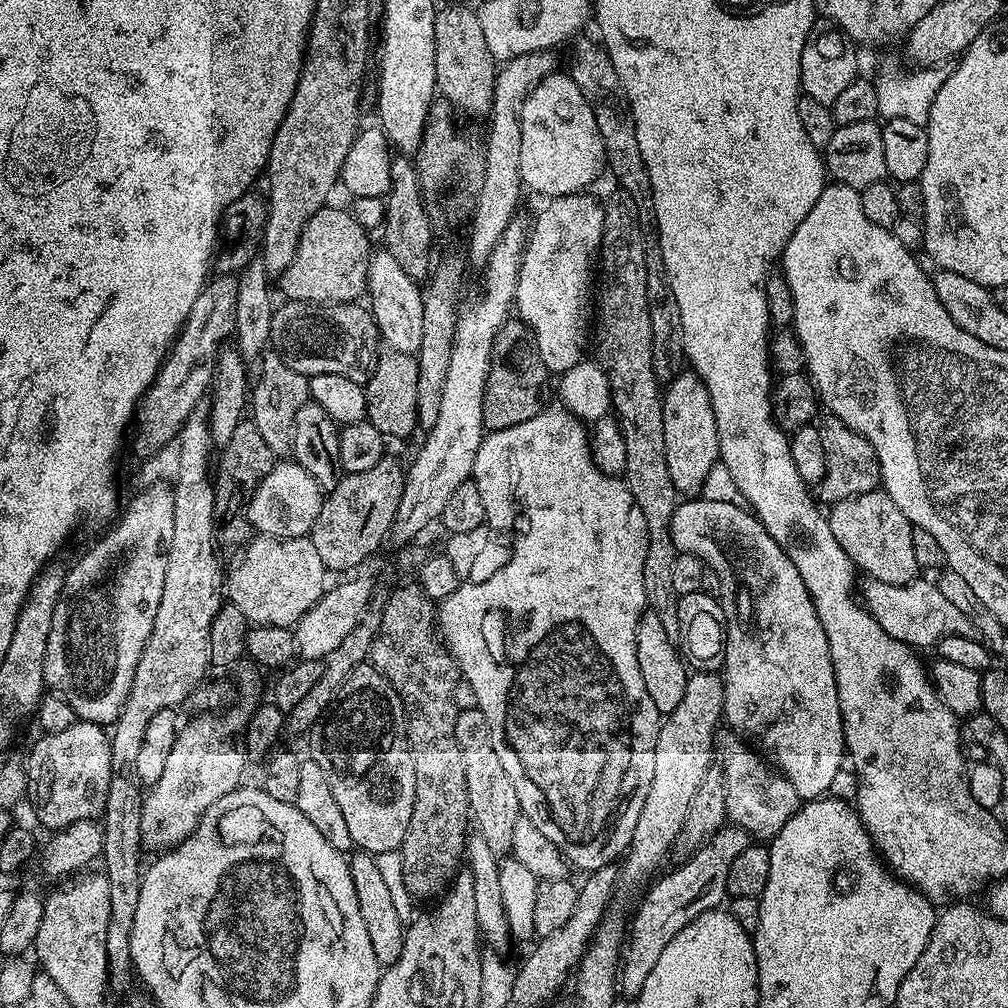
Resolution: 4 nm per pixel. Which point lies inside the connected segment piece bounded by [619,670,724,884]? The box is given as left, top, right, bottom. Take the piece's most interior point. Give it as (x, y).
(683, 754)

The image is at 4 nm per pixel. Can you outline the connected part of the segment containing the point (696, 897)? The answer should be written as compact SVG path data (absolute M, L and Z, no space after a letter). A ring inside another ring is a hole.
M735 826L719 828L703 846L683 861L681 868L661 875L656 885L645 894L636 908L636 917L630 920L630 931L626 936L626 947L622 952L622 965L618 973L618 988L629 998L639 996L650 970L658 962L662 950L670 943L670 938L685 928L698 914L711 912L725 903L728 887L726 878L730 874L730 865L734 858L742 854L750 843L747 832ZM660 880L660 881L659 881ZM724 900L724 901L723 901Z

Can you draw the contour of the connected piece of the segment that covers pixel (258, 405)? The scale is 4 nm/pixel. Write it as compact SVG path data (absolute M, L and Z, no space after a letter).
M268 355L259 361L260 373L254 376L254 383L250 388L250 419L258 430L258 434L262 434L266 446L270 446L270 450L274 454L280 454L280 452L288 454L292 451L298 410L310 400L308 395L309 377L298 374L298 370L285 364L279 356Z

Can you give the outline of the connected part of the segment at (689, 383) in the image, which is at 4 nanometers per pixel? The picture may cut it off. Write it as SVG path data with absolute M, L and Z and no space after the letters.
M682 370L675 378L667 381L662 399L666 470L670 470L670 482L674 482L677 493L699 493L706 482L706 476L720 460L720 439L710 394L695 372Z

